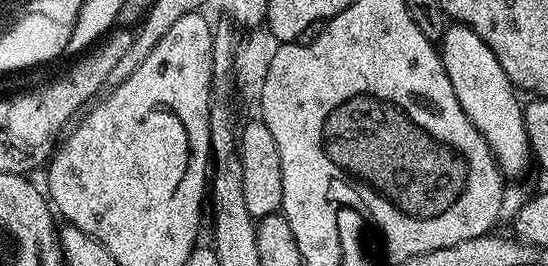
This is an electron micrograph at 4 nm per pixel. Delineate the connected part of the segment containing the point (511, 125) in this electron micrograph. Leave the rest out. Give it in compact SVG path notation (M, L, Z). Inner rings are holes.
M461 22L449 25L440 41L440 55L460 106L493 150L498 167L507 177L520 175L530 162L532 164L532 141L526 128L523 101L518 101L519 93L504 66L500 66L488 42L484 42L476 30Z

